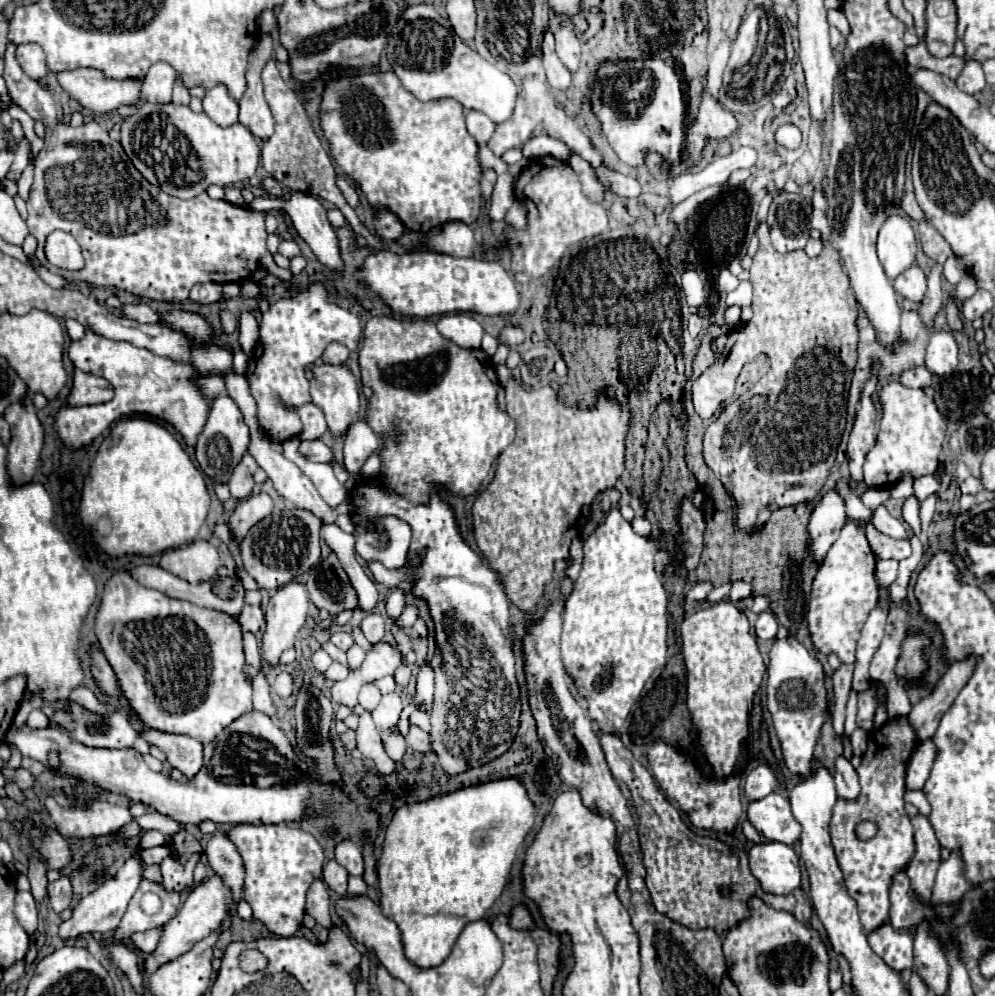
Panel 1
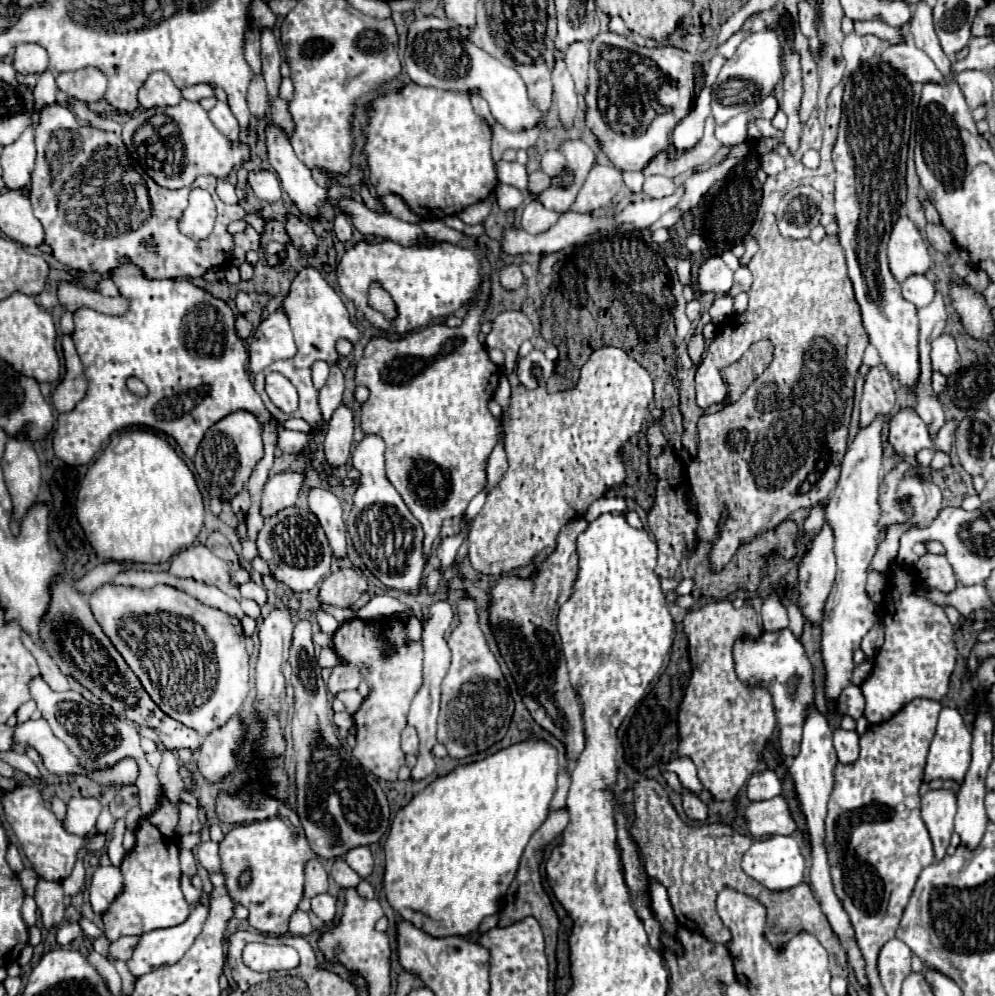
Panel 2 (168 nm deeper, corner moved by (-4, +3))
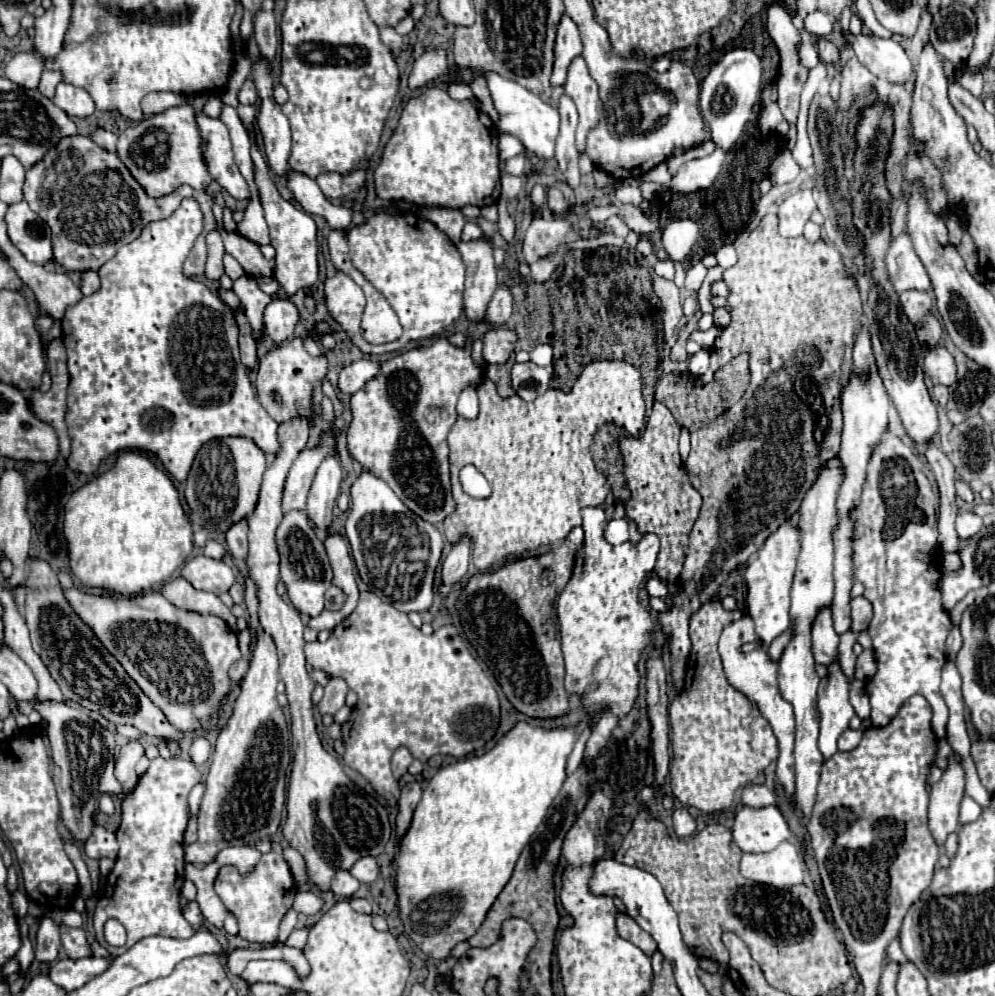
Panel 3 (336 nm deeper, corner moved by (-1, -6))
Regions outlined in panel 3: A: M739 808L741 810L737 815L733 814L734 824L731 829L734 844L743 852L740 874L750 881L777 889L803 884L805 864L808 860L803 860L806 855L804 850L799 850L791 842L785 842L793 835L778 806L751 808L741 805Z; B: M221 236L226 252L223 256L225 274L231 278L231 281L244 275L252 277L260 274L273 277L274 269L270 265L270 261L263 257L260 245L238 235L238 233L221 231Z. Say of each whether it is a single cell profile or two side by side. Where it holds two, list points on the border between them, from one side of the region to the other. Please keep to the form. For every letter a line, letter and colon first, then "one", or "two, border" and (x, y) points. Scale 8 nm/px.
A: two, border (784, 842), (781, 841), (766, 852), (743, 853)
B: two, border (226, 253), (240, 265), (246, 274)

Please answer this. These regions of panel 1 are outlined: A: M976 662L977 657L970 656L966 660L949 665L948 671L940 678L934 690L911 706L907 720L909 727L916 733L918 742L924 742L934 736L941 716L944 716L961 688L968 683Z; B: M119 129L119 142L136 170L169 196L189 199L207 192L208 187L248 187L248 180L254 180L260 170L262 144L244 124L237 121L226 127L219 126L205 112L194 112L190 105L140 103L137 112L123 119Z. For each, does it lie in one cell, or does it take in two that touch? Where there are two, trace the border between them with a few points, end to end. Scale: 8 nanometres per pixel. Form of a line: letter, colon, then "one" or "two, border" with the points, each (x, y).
A: one
B: one

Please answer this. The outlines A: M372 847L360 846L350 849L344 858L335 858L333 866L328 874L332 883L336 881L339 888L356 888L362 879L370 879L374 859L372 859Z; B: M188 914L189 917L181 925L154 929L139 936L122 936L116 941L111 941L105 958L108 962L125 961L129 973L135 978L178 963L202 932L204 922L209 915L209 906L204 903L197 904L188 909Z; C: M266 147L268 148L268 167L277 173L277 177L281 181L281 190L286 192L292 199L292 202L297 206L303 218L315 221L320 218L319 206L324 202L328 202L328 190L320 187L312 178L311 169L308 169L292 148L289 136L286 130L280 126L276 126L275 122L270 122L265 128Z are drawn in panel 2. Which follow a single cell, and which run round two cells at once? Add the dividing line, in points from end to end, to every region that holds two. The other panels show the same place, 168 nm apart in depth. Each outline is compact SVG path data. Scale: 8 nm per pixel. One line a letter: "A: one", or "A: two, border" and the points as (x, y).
A: two, border (342, 858), (351, 868), (361, 879)
B: two, border (139, 936), (132, 949), (127, 961)
C: one

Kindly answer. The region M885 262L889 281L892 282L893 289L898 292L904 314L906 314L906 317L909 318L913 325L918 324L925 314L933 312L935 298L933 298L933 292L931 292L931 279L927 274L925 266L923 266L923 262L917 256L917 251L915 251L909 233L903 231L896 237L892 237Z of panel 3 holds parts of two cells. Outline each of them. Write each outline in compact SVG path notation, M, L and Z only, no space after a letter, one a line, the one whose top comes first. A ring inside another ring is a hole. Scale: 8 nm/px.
M906 231L892 237L885 262L889 281L898 293L908 290L931 291L931 279Z
M908 290L898 293L898 296L904 314L913 325L918 324L925 314L934 310L935 298L931 291Z

